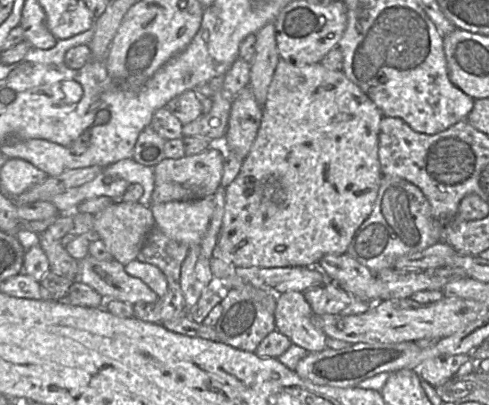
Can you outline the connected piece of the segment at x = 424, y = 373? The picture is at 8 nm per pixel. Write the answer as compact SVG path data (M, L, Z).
M470 354L438 356L423 361L413 371L419 380L422 379L436 388L453 378L470 358Z

